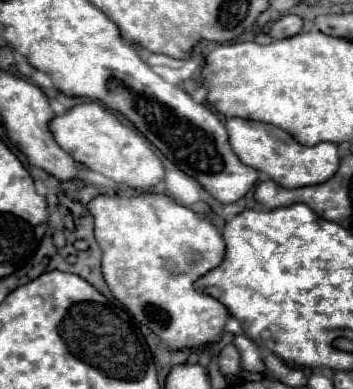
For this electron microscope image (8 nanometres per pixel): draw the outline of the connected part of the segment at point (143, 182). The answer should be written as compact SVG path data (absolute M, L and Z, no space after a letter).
M83 102L55 116L49 122L55 142L73 156L81 166L95 170L117 184L127 184L139 190L151 190L163 180L163 164L151 150L151 142L137 130L125 126L113 112L99 102Z

